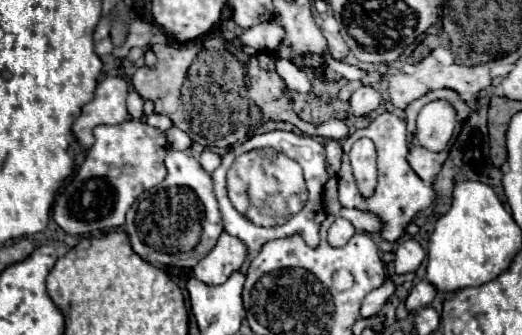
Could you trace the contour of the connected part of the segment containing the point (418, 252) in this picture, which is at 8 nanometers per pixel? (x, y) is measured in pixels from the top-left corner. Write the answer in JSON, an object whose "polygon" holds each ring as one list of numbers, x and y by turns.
{"polygon":[[406,239,398,245,396,249,396,259,394,259,394,271,398,275,416,271,420,263,424,261,424,249,416,239]]}

